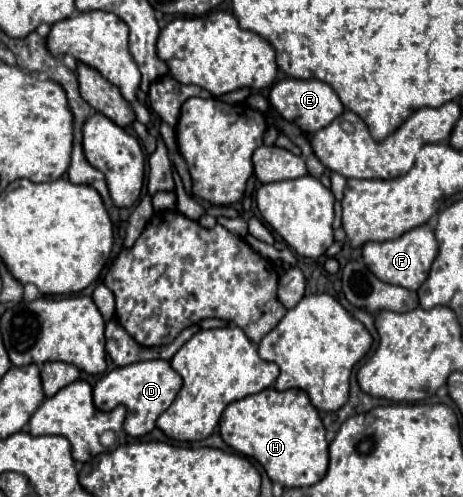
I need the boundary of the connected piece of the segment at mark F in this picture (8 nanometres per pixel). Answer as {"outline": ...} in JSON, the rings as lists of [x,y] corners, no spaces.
{"outline":[[[423,224],[419,228],[413,228],[405,232],[397,240],[387,240],[387,242],[367,242],[363,246],[363,262],[367,268],[383,282],[403,286],[407,290],[417,290],[429,276],[429,268],[437,256],[437,240],[433,230]]]}

